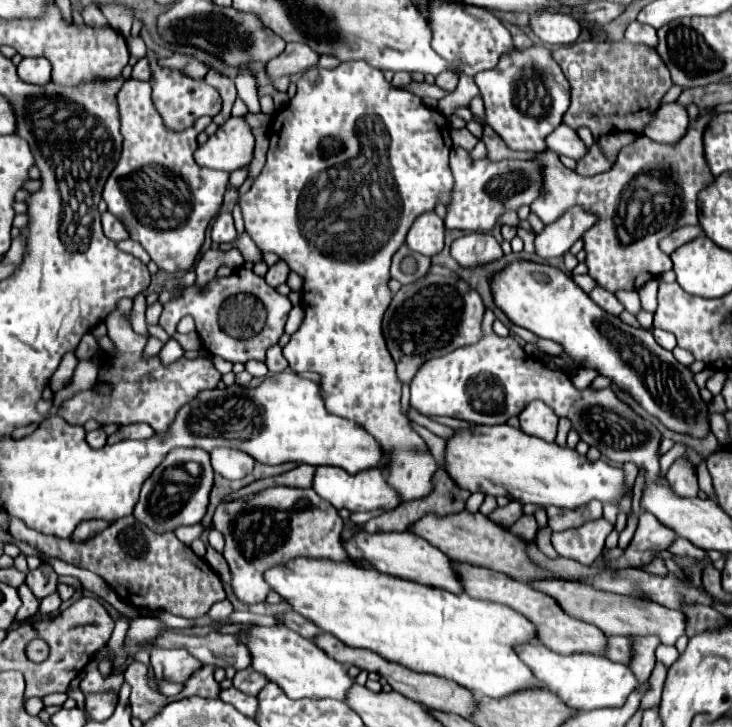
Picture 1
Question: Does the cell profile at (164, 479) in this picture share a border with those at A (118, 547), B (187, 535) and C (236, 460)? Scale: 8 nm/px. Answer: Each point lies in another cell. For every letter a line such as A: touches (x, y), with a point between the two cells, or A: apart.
A: touches (149, 527)
B: touches (186, 525)
C: touches (210, 463)

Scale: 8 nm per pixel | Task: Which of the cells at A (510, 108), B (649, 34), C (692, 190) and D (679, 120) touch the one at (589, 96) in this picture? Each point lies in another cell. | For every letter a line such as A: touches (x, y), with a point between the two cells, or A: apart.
A: touches (567, 81)
B: touches (639, 43)
C: touches (627, 144)
D: touches (649, 120)

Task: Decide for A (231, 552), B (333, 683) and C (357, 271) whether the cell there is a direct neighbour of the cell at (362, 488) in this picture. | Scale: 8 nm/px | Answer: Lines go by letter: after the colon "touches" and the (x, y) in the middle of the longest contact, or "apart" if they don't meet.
A: touches (323, 498)
B: apart
C: touches (392, 485)

